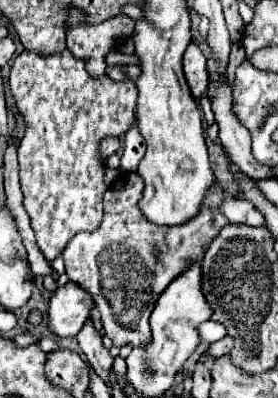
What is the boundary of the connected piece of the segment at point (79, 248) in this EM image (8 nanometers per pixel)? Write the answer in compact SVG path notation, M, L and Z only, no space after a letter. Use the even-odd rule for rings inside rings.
M122 171L104 195L104 217L100 227L92 233L78 233L62 255L70 281L76 281L94 297L102 315L104 333L112 339L114 347L126 343L132 347L144 347L150 341L148 317L158 297L168 283L204 255L220 229L228 225L228 219L220 213L226 195L218 183L208 189L200 213L174 227L160 227L144 217L138 209L142 191L144 183L140 175ZM130 309L132 313L128 313Z

